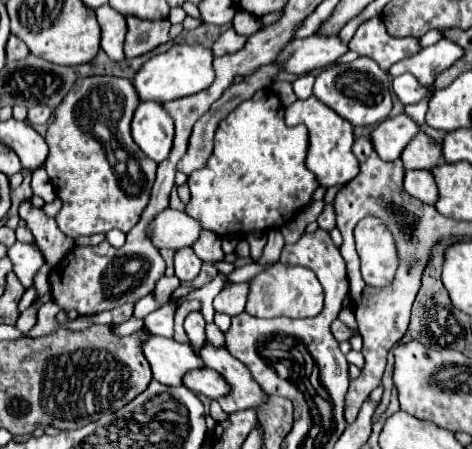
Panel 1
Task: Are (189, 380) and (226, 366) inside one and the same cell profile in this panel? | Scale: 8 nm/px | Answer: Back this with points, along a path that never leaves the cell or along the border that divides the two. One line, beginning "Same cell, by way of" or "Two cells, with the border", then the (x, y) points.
Two cells, with the border (205, 367), (219, 372), (219, 374), (223, 376), (223, 378), (227, 380), (227, 382), (231, 385), (231, 393), (228, 396), (220, 397), (218, 400)

